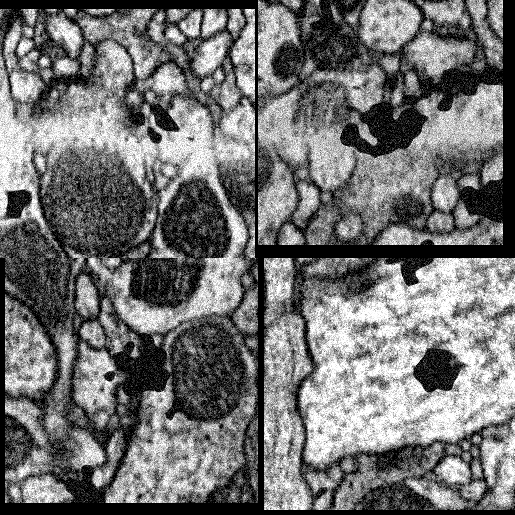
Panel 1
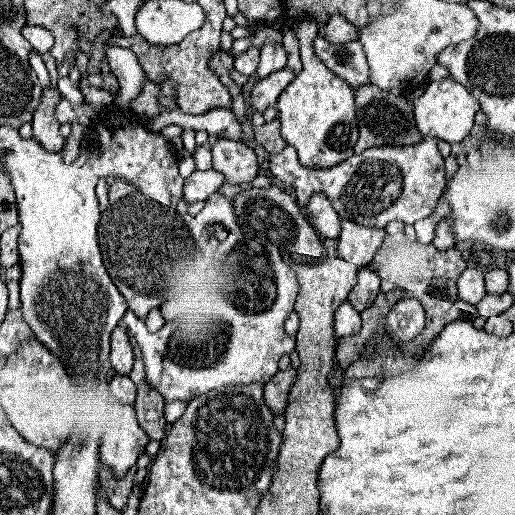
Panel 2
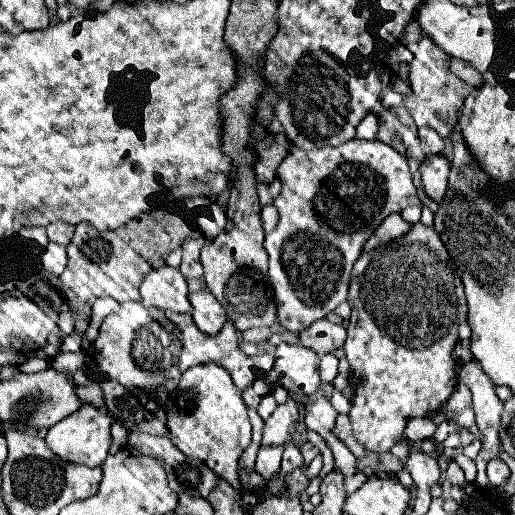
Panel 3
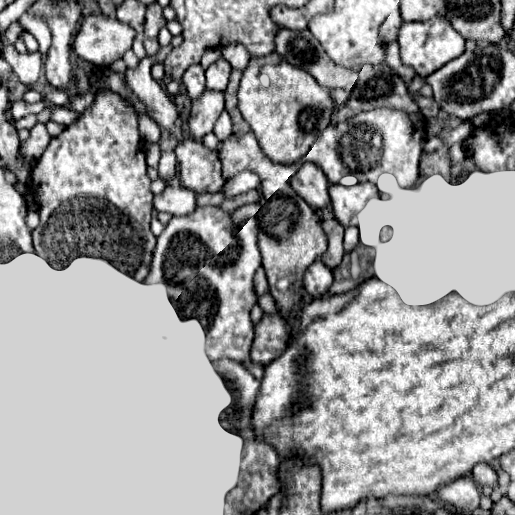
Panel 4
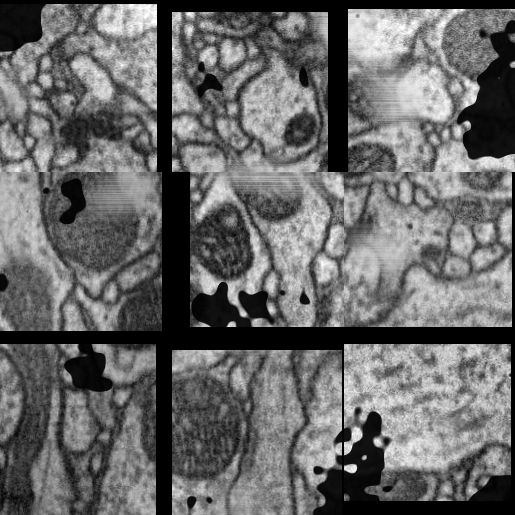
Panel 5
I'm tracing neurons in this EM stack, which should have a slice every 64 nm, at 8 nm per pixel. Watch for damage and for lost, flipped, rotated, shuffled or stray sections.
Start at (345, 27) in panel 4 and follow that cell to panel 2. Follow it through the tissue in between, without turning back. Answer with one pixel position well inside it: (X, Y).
(402, 49)

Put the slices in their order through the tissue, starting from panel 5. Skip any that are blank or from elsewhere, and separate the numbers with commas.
5, 2, 1, 3, 4

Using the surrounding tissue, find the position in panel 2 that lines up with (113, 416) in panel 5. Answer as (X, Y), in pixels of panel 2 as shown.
(159, 432)

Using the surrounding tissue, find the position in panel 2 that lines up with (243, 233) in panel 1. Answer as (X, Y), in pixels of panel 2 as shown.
(293, 289)

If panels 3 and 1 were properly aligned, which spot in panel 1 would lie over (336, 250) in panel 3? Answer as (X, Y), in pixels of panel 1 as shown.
(171, 240)

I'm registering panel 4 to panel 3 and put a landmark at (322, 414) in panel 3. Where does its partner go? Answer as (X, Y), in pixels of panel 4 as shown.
(168, 122)

